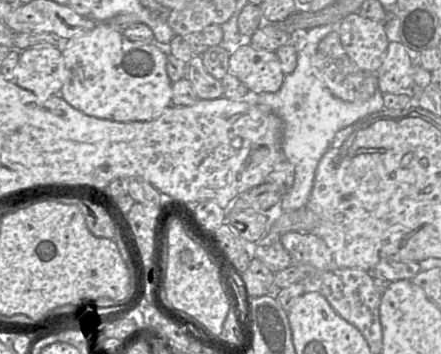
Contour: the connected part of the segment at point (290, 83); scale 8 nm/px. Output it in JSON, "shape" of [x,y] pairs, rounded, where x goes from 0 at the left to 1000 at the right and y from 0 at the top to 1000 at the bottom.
{"shape":[[[744,68],[701,82],[696,127],[673,147],[673,186],[662,206],[646,212],[633,257],[569,268],[580,294],[612,308],[639,339],[642,449],[653,452],[669,475],[667,517],[639,551],[630,596],[667,596],[694,582],[721,463],[766,370],[871,308],[868,263],[862,254],[830,285],[785,288],[760,274],[717,212],[714,153],[721,124],[762,79],[762,68]]]}

